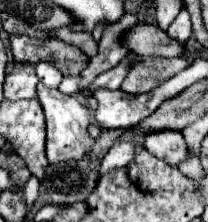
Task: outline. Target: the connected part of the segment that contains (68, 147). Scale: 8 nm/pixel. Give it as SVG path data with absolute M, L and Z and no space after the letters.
M38 84L38 102L46 116L46 156L50 164L56 164L60 160L78 160L80 156L84 156L84 152L92 148L92 138L86 130L90 124L88 108L82 106L74 96L62 94L60 90L50 90L44 84Z

